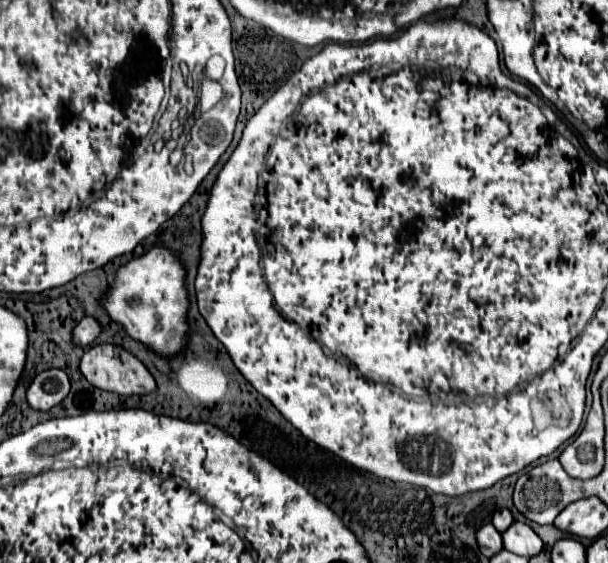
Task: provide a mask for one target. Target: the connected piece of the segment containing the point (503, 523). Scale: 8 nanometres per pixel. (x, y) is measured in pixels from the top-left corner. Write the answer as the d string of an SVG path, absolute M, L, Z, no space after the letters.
M500 509L500 511L496 511L496 515L492 517L492 525L494 525L500 533L504 533L512 523L514 523L514 519L512 519L512 515L510 515L508 509Z

